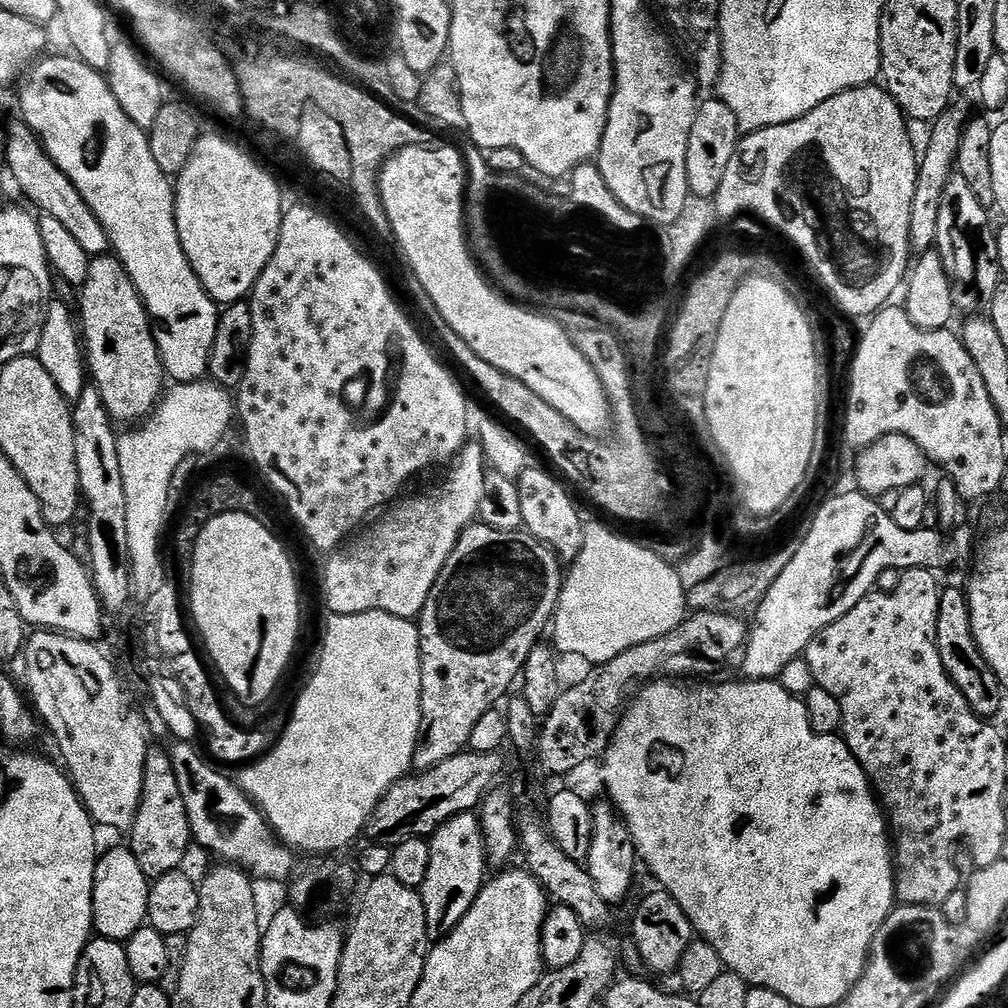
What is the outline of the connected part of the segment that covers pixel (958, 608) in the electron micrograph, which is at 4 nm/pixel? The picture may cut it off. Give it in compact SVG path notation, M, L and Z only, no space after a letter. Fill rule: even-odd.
M945 587L941 591L939 602L939 618L936 623L936 644L942 656L943 665L963 696L970 704L970 708L984 719L994 718L1002 708L1004 689L994 670L986 662L977 640L973 636L972 614L969 612L967 593L960 587Z

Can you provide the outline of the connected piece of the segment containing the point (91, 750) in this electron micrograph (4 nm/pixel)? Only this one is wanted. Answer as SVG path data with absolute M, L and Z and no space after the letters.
M33 631L22 649L22 661L24 660L24 668L28 671L26 692L34 703L39 719L43 723L45 720L49 730L56 735L56 744L64 755L63 763L93 821L101 829L128 830L138 814L142 798L146 758L150 751L147 732L149 729L146 727L145 717L141 713L139 716L128 705L128 696L124 693L125 685L118 675L117 667L110 659L109 653L107 656L100 646L91 640L80 640L62 632Z

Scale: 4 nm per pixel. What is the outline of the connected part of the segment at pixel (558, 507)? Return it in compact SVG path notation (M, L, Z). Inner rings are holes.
M530 466L517 480L525 529L547 544L563 561L571 562L584 541L584 518L581 518L567 490L548 473Z

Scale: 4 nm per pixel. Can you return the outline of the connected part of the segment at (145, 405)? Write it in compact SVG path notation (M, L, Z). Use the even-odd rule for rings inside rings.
M114 254L92 257L90 274L86 274L86 282L79 289L78 300L79 296L78 320L82 325L82 342L86 347L86 364L90 369L91 381L101 392L102 402L117 425L139 425L151 416L166 391L166 373L160 362L160 352L156 349L156 334L148 309L145 308L130 274Z

